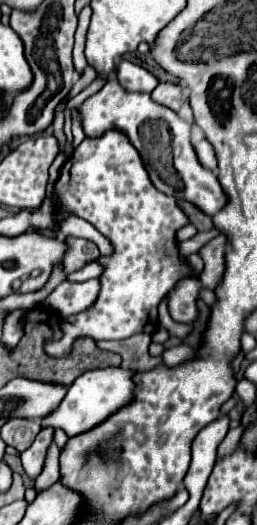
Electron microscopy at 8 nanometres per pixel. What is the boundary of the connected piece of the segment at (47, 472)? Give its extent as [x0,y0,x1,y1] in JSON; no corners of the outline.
[34,445,58,491]

